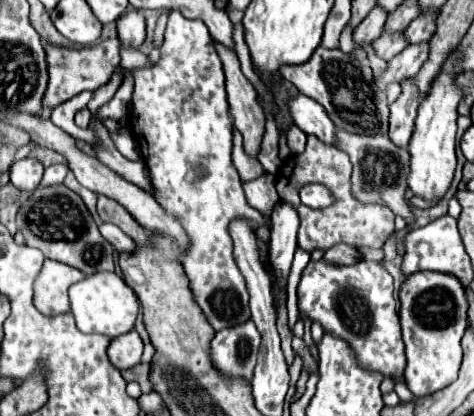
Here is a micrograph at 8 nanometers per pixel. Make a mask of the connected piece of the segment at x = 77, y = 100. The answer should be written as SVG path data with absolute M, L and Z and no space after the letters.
M84 91L76 97L72 97L68 103L56 107L56 111L52 111L52 123L56 123L58 127L62 127L64 131L68 131L74 139L78 141L84 141L88 145L96 145L98 143L98 137L94 133L90 133L90 129L80 129L76 123L74 123L74 115L84 109L88 105L88 101L92 99L92 93L90 91Z

